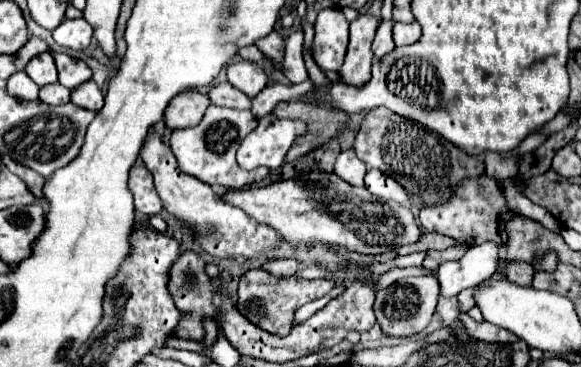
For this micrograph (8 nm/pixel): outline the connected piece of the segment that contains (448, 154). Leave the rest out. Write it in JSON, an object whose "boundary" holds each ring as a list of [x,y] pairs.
{"boundary":[[[385,106],[367,112],[355,136],[353,148],[359,160],[363,160],[369,168],[377,168],[397,178],[397,182],[401,182],[401,186],[409,190],[413,200],[421,200],[423,206],[431,206],[433,202],[445,202],[445,198],[449,198],[449,190],[453,190],[453,186],[457,186],[461,178],[467,178],[469,170],[471,176],[479,176],[485,172],[483,156],[465,154],[449,140],[439,138],[425,126],[403,118]]]}

